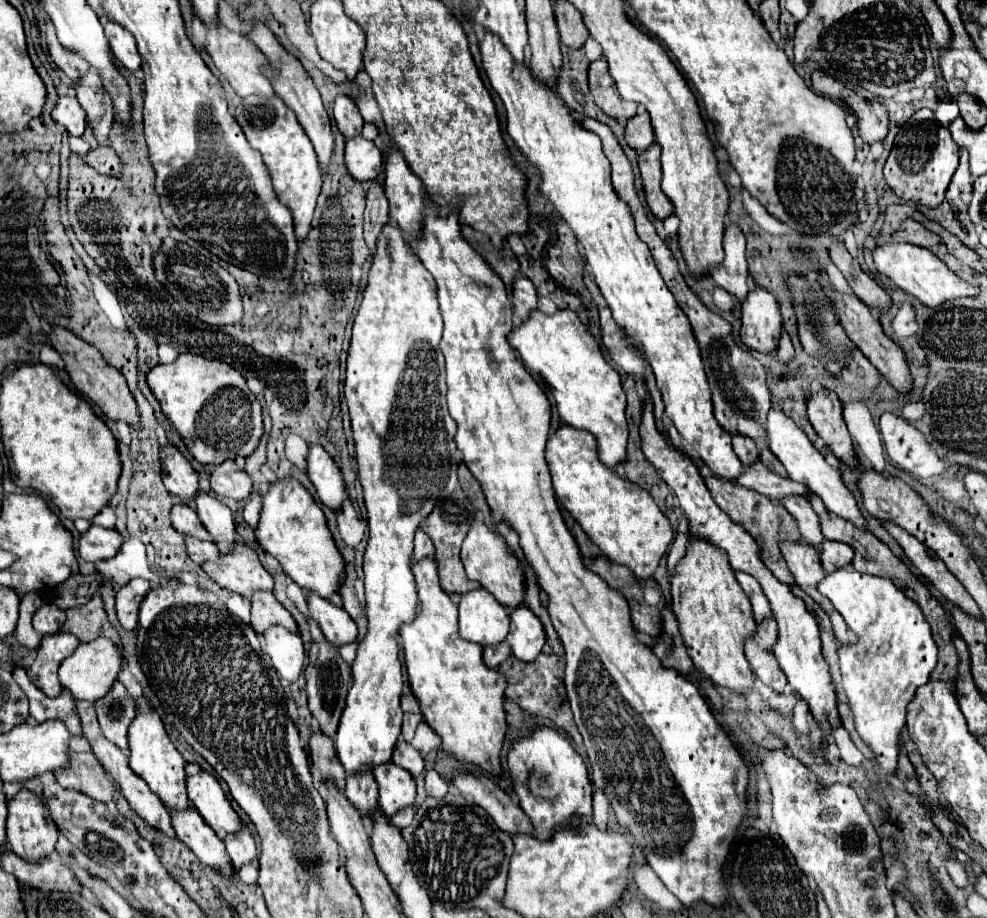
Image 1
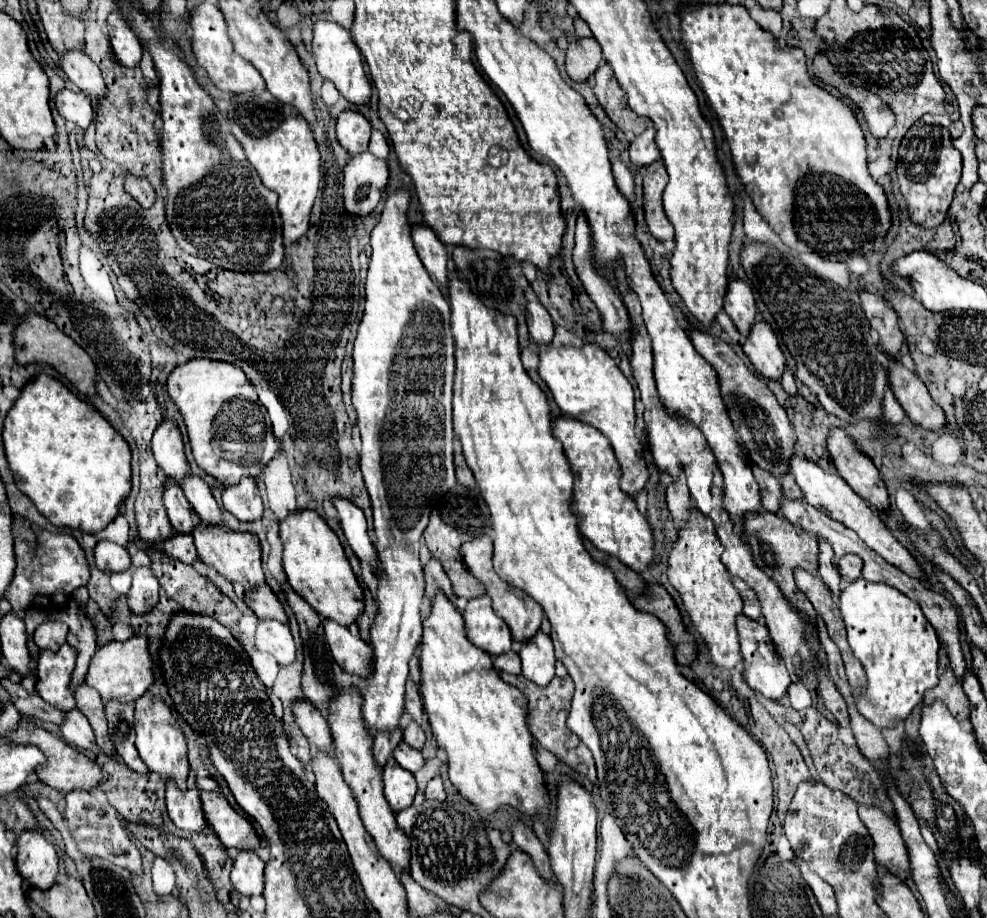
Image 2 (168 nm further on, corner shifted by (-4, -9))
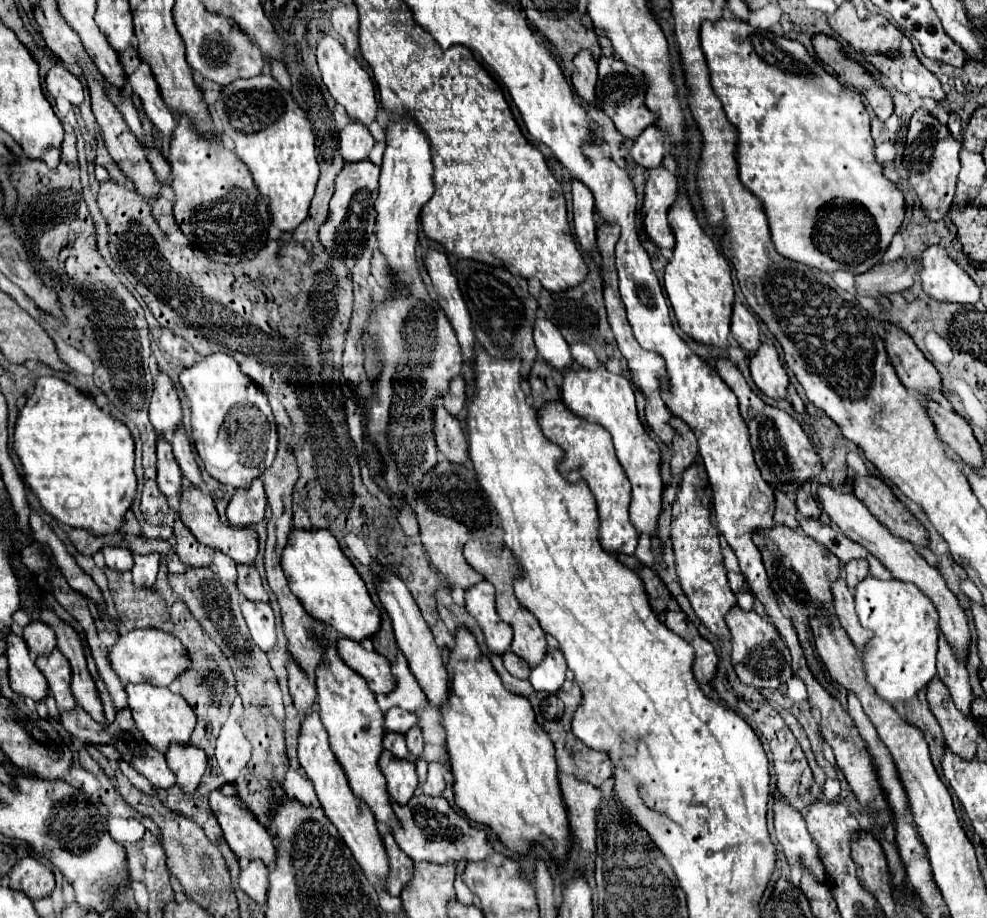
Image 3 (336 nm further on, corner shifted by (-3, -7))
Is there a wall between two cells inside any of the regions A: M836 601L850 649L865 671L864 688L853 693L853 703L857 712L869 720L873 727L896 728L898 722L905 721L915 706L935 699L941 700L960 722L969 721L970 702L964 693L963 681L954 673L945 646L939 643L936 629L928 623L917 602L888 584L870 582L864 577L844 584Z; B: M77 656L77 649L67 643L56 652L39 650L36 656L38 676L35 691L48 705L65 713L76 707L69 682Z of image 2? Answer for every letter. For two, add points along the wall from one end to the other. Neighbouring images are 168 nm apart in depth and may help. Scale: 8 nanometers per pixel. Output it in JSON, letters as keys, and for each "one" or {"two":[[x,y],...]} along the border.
{"A":{"two":[[940,644],[937,661],[938,680],[923,695],[923,702]]},"B":"one"}

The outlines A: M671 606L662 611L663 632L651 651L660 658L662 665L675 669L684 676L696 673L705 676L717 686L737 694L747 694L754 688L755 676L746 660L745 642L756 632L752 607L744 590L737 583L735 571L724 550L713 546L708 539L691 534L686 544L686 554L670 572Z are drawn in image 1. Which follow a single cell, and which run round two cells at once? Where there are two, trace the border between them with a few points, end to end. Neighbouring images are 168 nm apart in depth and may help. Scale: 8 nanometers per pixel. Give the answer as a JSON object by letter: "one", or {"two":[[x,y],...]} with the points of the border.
{"A":{"two":[[670,607],[677,620],[679,633],[687,654],[693,662],[694,671]]}}

